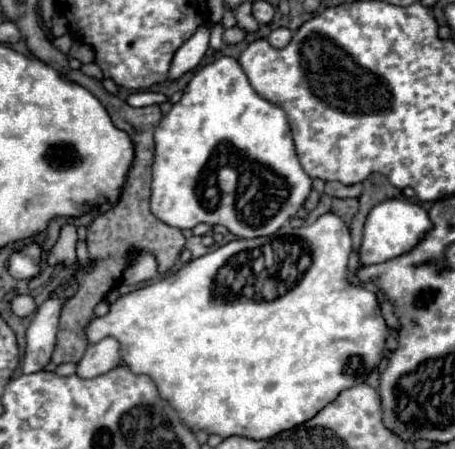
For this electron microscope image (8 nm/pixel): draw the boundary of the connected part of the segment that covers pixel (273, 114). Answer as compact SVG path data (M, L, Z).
M222 56L206 66L202 66L194 76L192 80L186 84L184 88L184 94L180 98L178 104L174 104L170 108L168 114L164 114L164 118L160 120L156 132L154 132L154 162L152 162L152 196L150 196L150 210L156 218L160 218L162 222L166 222L168 226L174 226L174 228L194 228L196 224L204 222L208 226L216 226L216 224L222 224L226 226L234 236L238 238L258 238L258 236L270 236L274 234L278 228L282 228L304 204L304 200L308 198L312 190L312 178L302 170L300 166L300 160L296 156L296 150L294 150L294 142L292 142L292 134L290 134L290 128L288 128L288 122L286 122L286 114L280 106L264 100L262 96L258 96L254 92L254 88L250 86L242 66L238 64L236 58L228 58L228 56Z

